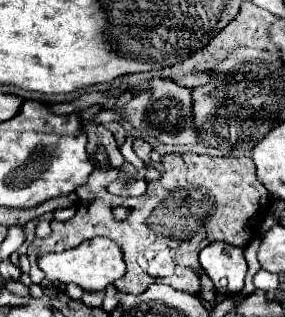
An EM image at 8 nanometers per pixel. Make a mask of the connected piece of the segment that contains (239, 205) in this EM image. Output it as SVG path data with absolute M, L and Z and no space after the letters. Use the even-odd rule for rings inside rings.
M165 154L163 156L163 166L165 172L161 174L159 180L153 180L147 184L147 192L139 198L119 198L119 196L105 196L105 188L112 181L121 179L125 181L125 174L116 169L99 170L89 176L87 184L83 184L75 194L79 196L79 206L77 214L67 220L67 222L51 222L51 236L47 238L37 238L33 242L33 248L39 248L41 252L63 252L73 246L79 246L83 240L95 238L95 236L105 236L111 238L113 242L119 244L121 252L125 254L125 264L127 272L123 278L113 282L113 286L123 292L123 294L141 294L145 292L151 284L163 282L175 288L175 290L185 290L189 294L199 292L199 252L207 244L221 240L229 242L233 246L247 246L255 232L259 222L265 218L267 208L269 208L269 192L265 186L257 180L255 176L255 164L251 158L215 158L215 156L199 156L199 154ZM113 206L127 206L131 208L131 214L127 220L117 222L111 214Z

